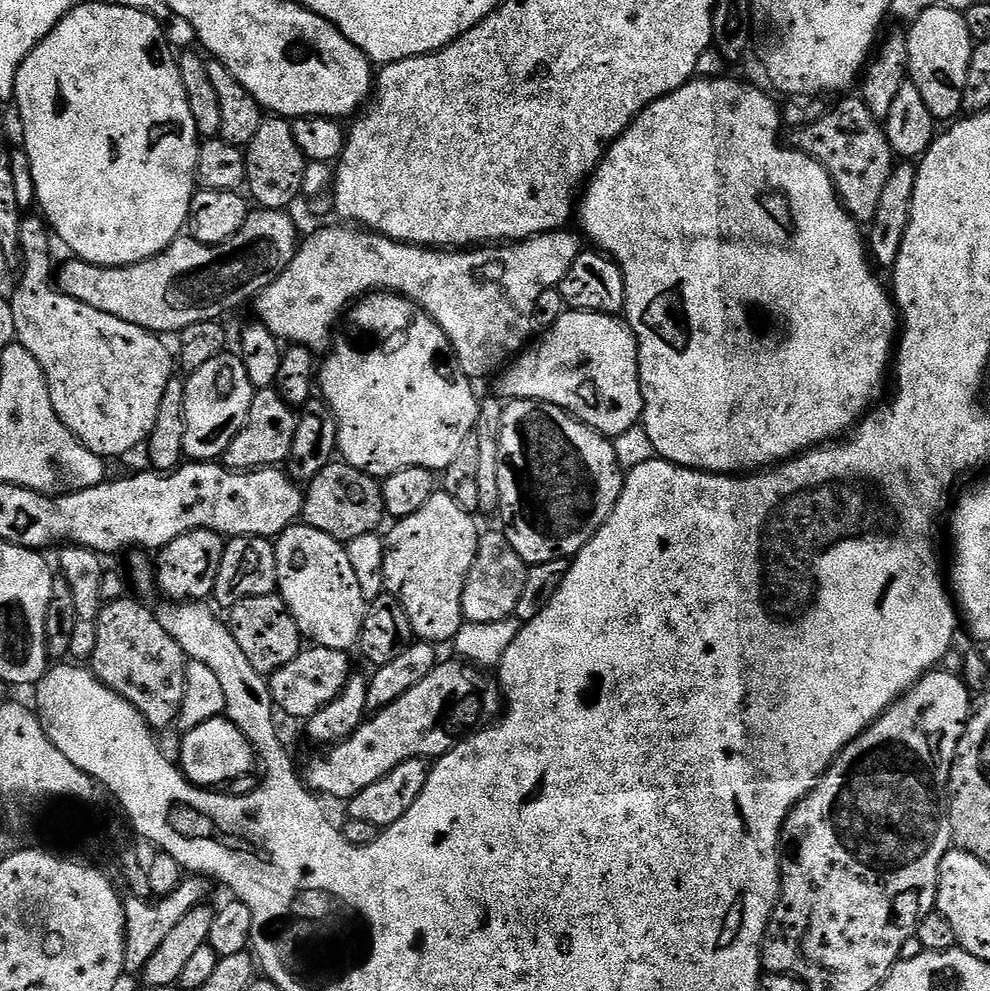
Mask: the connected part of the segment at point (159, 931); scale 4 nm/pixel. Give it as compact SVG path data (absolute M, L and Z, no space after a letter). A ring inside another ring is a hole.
M199 874L189 875L181 880L178 890L159 898L148 899L129 895L124 900L126 914L126 934L124 935L124 971L125 973L143 973L146 962L158 954L158 946L170 935L170 930L190 914L190 910L201 907L208 896L209 881Z

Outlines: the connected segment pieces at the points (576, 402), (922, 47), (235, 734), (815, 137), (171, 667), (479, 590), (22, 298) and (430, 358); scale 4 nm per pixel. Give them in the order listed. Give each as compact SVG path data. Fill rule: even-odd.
M566 310L545 332L548 333L536 345L533 343L525 347L503 369L504 377L500 380L499 395L505 401L545 400L548 404L571 412L583 424L609 438L626 434L626 430L641 423L644 414L644 395L640 385L638 342L631 324L619 315L607 316L604 312Z
M927 8L917 19L911 21L906 35L910 46L910 62L908 74L910 83L918 86L918 94L922 94L922 102L930 109L930 114L938 122L952 122L961 115L964 106L964 91L966 90L966 74L970 70L970 58L974 41L970 30L966 30L963 12L956 12L953 8Z
M215 716L183 733L178 763L185 778L199 788L215 789L249 775L256 764L257 749L248 739L247 731L227 716Z
M848 95L825 116L818 117L813 124L808 122L803 125L799 147L815 157L831 174L844 209L858 222L870 222L878 210L886 178L890 178L892 173L894 153L882 121L870 112L870 106L866 106L859 95Z
M121 598L109 600L103 605L100 617L95 617L96 645L90 661L90 667L96 674L96 678L104 684L109 684L115 692L125 696L136 709L148 719L153 729L168 728L175 725L180 718L180 707L186 694L186 674L190 663L189 657L184 655L182 646L174 642L174 638L164 628L159 615L151 612L144 604L136 600Z
M485 531L480 538L478 554L474 558L474 566L470 566L470 574L466 578L466 586L462 590L462 610L464 619L469 624L474 622L498 622L507 620L518 606L522 590L527 582L529 565L514 550L511 539L500 532Z
M25 215L20 235L24 267L19 269L20 281L16 289L10 292L16 340L26 346L34 358L38 358L46 374L55 419L60 419L69 428L67 431L73 437L76 435L75 439L86 445L95 456L124 456L139 444L141 447L154 430L158 406L161 405L167 383L174 377L173 349L171 352L157 333L122 322L122 318L114 318L114 314L94 310L94 306L86 306L86 302L78 302L78 298L60 291L54 283L54 264L52 268L51 258L44 253L50 237L49 225L39 215L31 215Z
M377 290L361 296L359 300L349 307L346 313L346 324L347 320L349 334L360 344L333 343L330 351L323 357L322 363L318 368L319 391L320 388L324 391L324 396L328 399L329 404L327 404L327 407L330 409L332 415L336 417L336 424L340 428L336 443L343 463L355 468L362 468L377 478L389 476L398 470L406 470L410 466L431 468L433 470L447 470L454 462L454 458L458 458L458 454L462 450L466 438L473 435L476 419L480 413L480 400L478 399L478 395L476 396L475 390L472 389L473 381L462 370L460 360L452 350L452 343L448 340L448 335L432 321L428 312L422 311L408 297L401 296L395 292L381 292Z

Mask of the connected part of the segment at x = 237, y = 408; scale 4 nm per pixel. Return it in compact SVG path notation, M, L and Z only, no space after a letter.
M239 355L210 358L206 366L187 377L185 386L185 436L183 455L192 462L212 462L223 457L250 414L253 386Z

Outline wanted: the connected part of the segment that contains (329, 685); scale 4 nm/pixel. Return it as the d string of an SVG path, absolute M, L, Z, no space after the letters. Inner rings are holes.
M319 646L305 647L293 660L286 662L286 666L271 673L268 685L277 709L300 722L307 721L309 716L318 714L318 710L334 702L334 698L342 694L349 676L353 674L354 667L348 658L350 658L349 653L342 650Z

